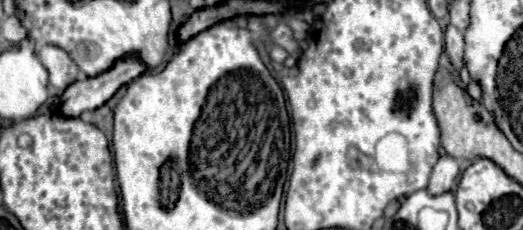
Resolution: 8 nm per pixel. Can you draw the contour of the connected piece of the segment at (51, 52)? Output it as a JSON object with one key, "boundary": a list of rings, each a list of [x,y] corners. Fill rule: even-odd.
{"boundary":[[[42,47],[38,53],[38,59],[42,61],[42,65],[48,69],[50,75],[50,85],[54,89],[64,91],[70,83],[74,83],[80,75],[78,65],[72,61],[72,57],[60,49],[60,47]]]}

